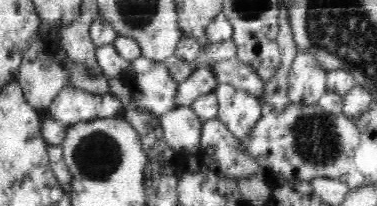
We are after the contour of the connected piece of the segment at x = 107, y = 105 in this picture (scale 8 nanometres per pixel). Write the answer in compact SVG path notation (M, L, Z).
M69 85L55 96L45 115L69 129L77 123L93 119L123 117L124 107L121 100L111 93L93 95Z

